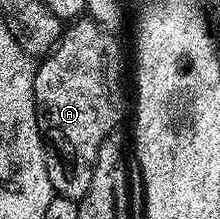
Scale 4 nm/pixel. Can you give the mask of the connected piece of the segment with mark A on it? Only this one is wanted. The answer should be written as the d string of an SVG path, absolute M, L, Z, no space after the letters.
M89 16L76 18L63 29L60 40L54 46L54 49L37 63L34 72L34 107L38 117L38 130L43 136L46 148L48 180L52 180L52 188L59 198L81 200L84 192L88 192L88 184L92 184L92 172L96 168L96 152L103 140L111 133L110 122L118 122L122 118L122 50L118 47L116 39L118 38L113 33L106 31Z

